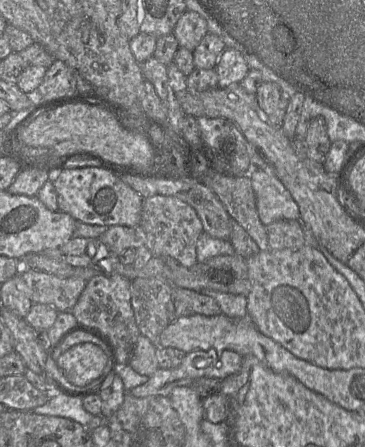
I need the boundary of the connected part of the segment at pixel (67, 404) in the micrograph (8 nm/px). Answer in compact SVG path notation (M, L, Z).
M53 391L44 405L38 406L32 411L36 414L69 418L86 426L94 415L84 409L82 402L83 398L70 397Z

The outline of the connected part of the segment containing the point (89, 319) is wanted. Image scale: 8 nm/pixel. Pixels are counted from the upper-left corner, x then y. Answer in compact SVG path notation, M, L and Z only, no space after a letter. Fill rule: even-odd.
M98 273L85 286L78 302L71 310L78 323L88 325L104 334L111 342L117 362L129 364L138 337L141 335L131 305L131 281L119 273Z

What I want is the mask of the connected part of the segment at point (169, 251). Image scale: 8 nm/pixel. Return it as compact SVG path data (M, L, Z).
M161 194L144 198L140 225L146 234L146 246L155 257L172 257L185 267L197 261L197 241L204 232L196 210L183 200Z

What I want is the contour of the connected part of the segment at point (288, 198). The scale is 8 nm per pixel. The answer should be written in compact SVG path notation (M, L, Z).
M253 168L249 176L263 224L268 225L278 220L300 220L299 206L275 175L260 168Z

